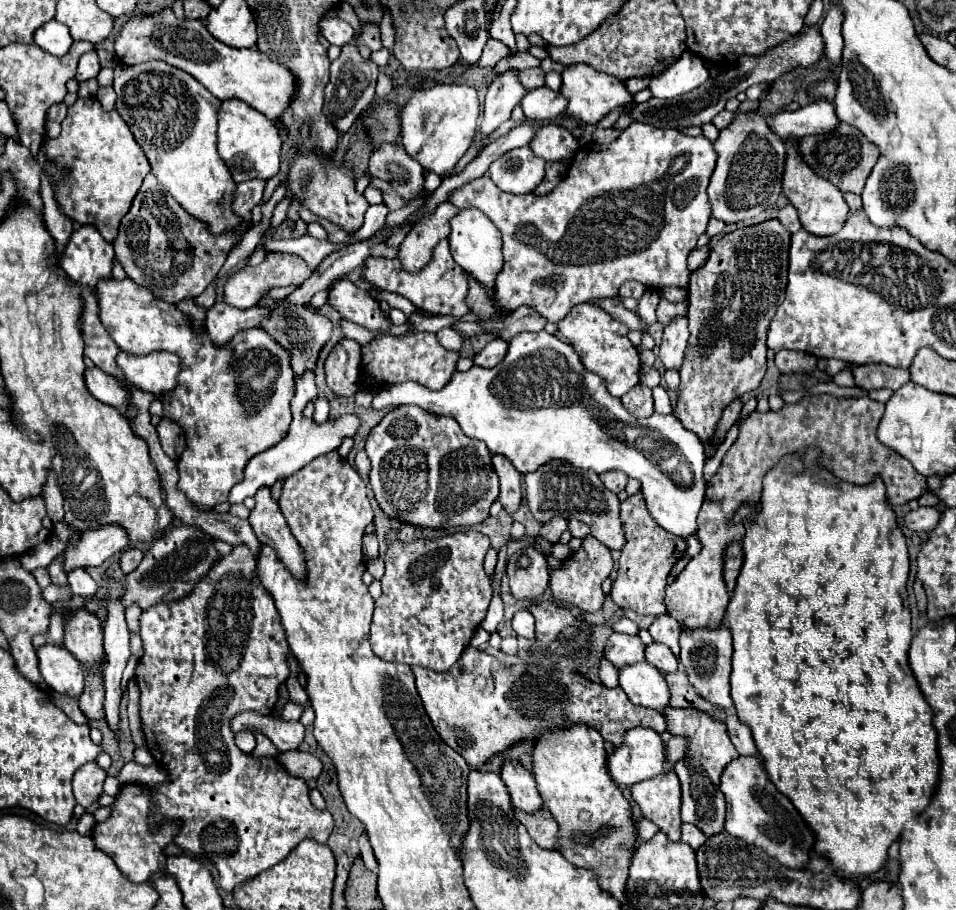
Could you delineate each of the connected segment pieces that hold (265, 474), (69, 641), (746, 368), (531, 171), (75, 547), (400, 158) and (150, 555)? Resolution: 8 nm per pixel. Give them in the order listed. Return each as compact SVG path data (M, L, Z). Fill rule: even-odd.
M307 370L304 376L295 382L295 390L291 401L292 424L290 424L286 438L280 444L268 448L268 452L260 452L260 456L254 456L248 462L248 466L244 470L244 480L240 484L236 484L230 492L230 498L228 498L230 504L244 502L244 498L254 496L262 486L270 488L274 482L286 480L288 476L292 476L294 472L298 472L300 468L310 464L314 458L336 450L344 438L352 438L358 432L362 420L354 412L348 412L348 414L338 416L334 420L326 420L326 422L316 422L316 420L303 415L304 399L312 399L317 396L315 375L312 372Z
M84 606L72 610L76 616L64 624L64 648L68 648L80 664L96 666L104 656L100 622Z
M766 220L762 224L738 228L724 234L710 250L704 266L690 274L688 282L688 352L684 352L684 368L680 368L678 404L674 416L684 424L686 430L694 432L702 444L708 458L714 456L710 448L722 410L736 398L754 392L760 386L764 362L766 362L766 332L776 306L784 300L786 276L788 276L788 248L790 232L778 220Z
M532 148L512 150L492 162L490 178L504 192L530 194L544 180L544 164Z
M102 526L98 530L82 532L80 544L70 544L62 552L64 572L68 574L72 568L92 568L100 566L112 554L128 548L128 536L120 526Z
M380 144L370 156L370 174L384 178L404 198L414 200L424 190L422 166L410 158L402 144Z
M188 526L168 530L166 536L158 538L150 546L138 568L126 574L124 608L138 604L142 610L146 610L150 606L156 606L158 602L174 602L188 596L188 592L192 592L196 582L204 578L204 574L216 560L220 560L220 552L214 548L214 538L210 538L208 534Z

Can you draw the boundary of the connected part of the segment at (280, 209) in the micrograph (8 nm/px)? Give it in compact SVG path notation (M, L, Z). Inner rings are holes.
M286 196L286 198L282 198L282 200L276 204L276 208L274 208L274 216L272 216L272 226L274 226L274 228L286 218L286 212L288 212L290 202L292 202L292 198Z

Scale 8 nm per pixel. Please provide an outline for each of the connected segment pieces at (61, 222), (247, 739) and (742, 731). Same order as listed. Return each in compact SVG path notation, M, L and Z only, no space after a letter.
M42 176L42 182L40 182L40 196L42 196L42 202L44 202L42 220L48 228L48 232L54 236L56 252L62 252L68 244L68 236L74 232L74 220L70 220L68 216L64 216L60 212L58 202L54 198L54 190L52 190L46 176Z
M238 732L238 734L236 734L236 746L238 746L242 752L250 754L250 752L254 750L254 746L256 746L256 736L254 736L254 732Z
M728 712L726 726L728 726L728 736L730 736L732 744L736 746L738 754L742 754L742 756L756 756L758 754L752 734L750 734L750 728L746 728L746 724L740 722L740 718L734 712Z

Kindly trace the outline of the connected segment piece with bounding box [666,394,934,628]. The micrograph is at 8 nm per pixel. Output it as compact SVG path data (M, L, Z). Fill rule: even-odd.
M806 394L800 402L784 404L778 412L752 412L742 422L736 442L730 446L720 468L708 482L698 516L698 540L702 550L666 588L668 614L684 628L720 626L730 600L724 584L724 550L730 542L744 538L744 524L736 524L732 518L742 504L758 504L762 478L788 454L802 454L806 448L818 448L818 466L856 486L872 484L874 478L880 476L886 484L886 498L890 504L906 504L918 500L926 492L934 492L928 488L926 478L920 476L908 460L878 442L876 428L884 411L883 403L870 400L868 396L838 398L832 394Z

